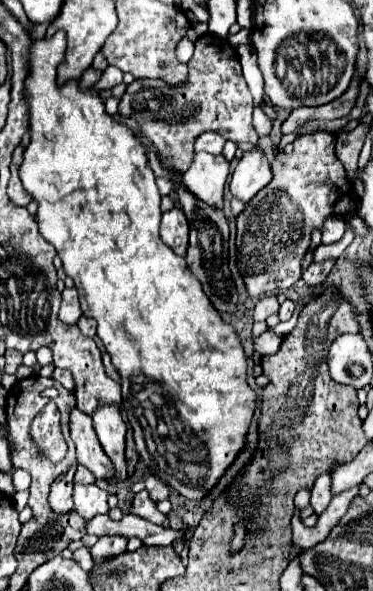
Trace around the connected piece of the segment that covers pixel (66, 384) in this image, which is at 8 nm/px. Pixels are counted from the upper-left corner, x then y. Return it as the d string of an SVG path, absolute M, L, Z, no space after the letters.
M55 368L55 372L53 372L53 380L57 380L59 384L63 384L63 388L67 388L69 392L75 392L75 380L73 380L73 374L71 374L69 370Z

